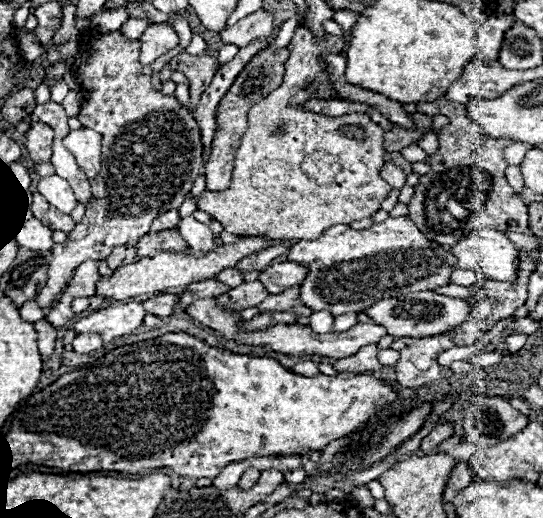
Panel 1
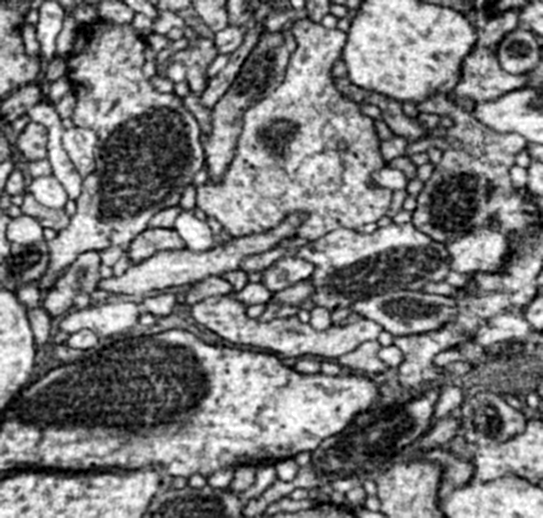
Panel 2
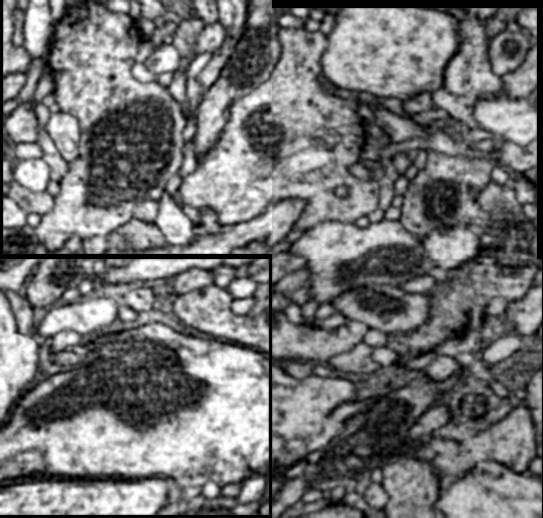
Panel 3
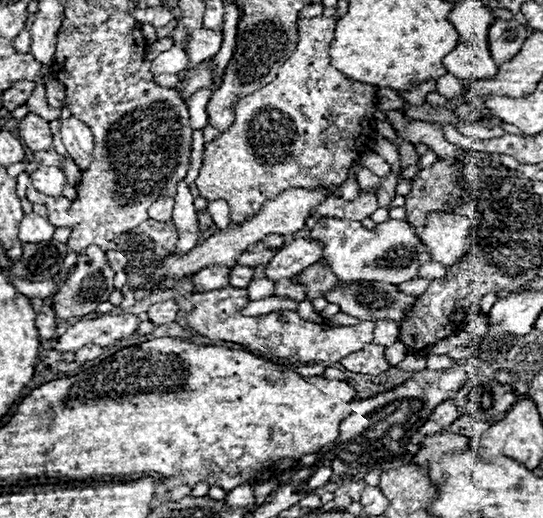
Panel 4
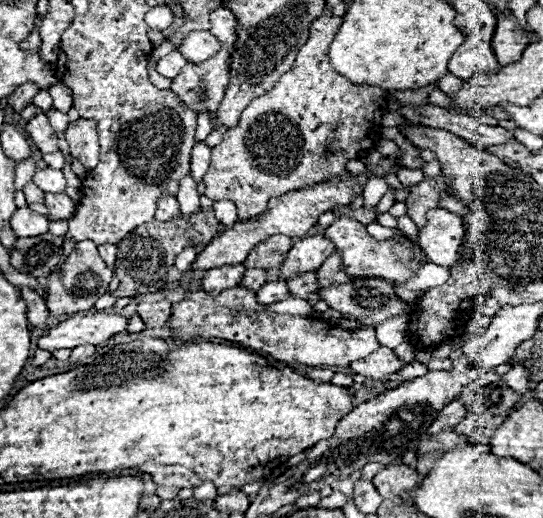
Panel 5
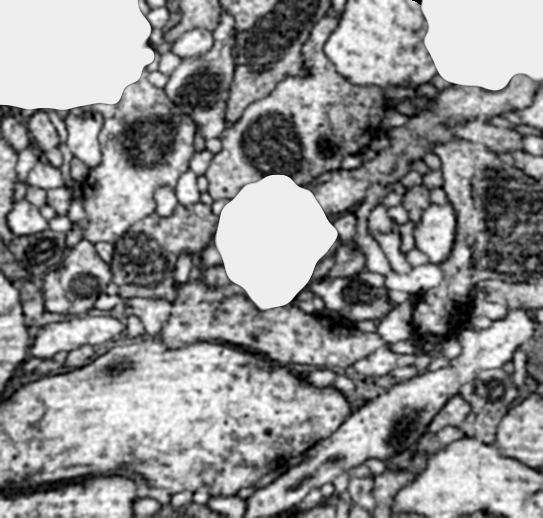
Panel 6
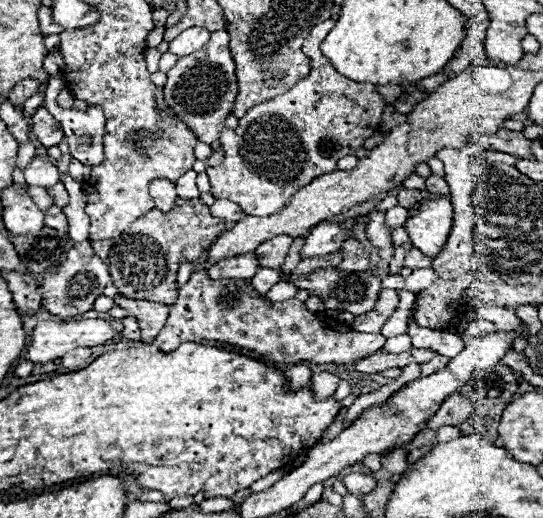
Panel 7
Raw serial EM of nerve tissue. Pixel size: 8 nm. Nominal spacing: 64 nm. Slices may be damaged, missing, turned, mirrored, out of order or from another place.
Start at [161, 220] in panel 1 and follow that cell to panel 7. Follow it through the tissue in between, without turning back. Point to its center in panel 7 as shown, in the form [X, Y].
[163, 192]

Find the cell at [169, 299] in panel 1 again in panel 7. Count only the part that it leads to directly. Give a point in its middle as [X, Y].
[152, 317]

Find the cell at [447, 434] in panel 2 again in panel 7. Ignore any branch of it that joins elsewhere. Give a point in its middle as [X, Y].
[455, 410]

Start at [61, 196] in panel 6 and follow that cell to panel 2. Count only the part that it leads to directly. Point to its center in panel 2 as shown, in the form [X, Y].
[57, 219]

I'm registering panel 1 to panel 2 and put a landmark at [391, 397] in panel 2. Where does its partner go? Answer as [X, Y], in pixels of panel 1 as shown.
[393, 396]

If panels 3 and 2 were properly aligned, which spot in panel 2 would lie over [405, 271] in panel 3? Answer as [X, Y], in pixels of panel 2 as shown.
[413, 276]

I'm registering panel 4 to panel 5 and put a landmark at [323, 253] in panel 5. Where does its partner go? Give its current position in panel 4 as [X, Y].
[317, 249]

